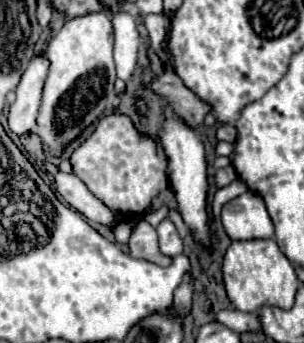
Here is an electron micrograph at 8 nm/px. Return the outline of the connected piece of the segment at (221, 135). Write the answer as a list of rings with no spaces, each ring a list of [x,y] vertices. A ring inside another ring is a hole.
[[[221,124],[217,128],[216,136],[219,141],[234,143],[237,137],[237,130],[232,125]]]

